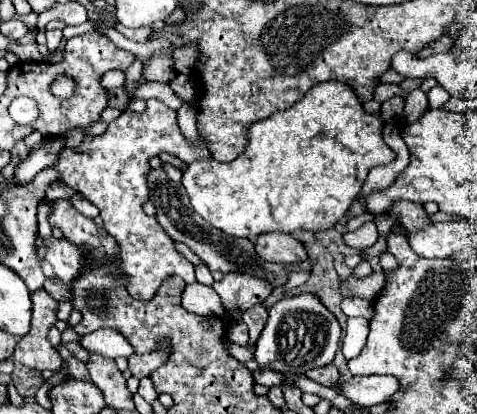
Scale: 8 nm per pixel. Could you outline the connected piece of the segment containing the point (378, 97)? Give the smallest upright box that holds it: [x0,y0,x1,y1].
[374,83,402,103]

